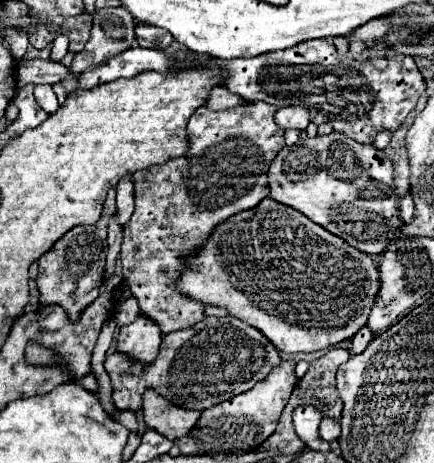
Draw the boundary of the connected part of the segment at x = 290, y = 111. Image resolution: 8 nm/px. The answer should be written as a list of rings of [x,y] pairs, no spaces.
[[[285,106],[279,108],[275,114],[275,122],[283,128],[295,128],[295,130],[305,130],[309,126],[309,112],[301,106]]]

